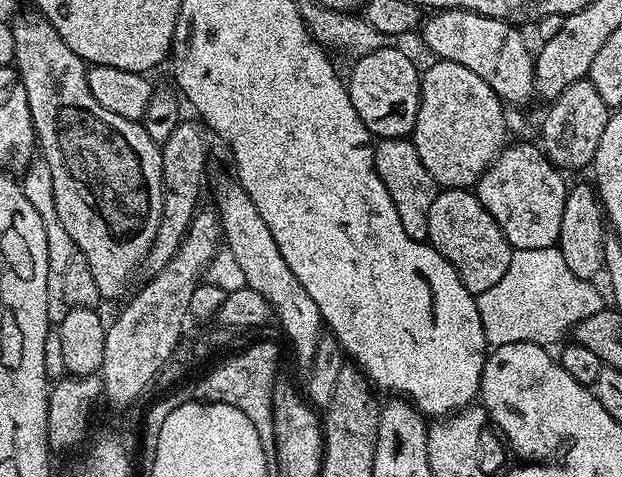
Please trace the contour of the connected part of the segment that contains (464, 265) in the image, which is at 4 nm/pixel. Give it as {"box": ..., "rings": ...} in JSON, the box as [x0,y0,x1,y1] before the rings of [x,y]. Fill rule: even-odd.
{"box":[427,189,514,296],"rings":[[[468,189],[437,190],[434,205],[430,205],[427,242],[454,265],[462,285],[475,296],[493,288],[505,276],[514,250],[479,197]]]}

